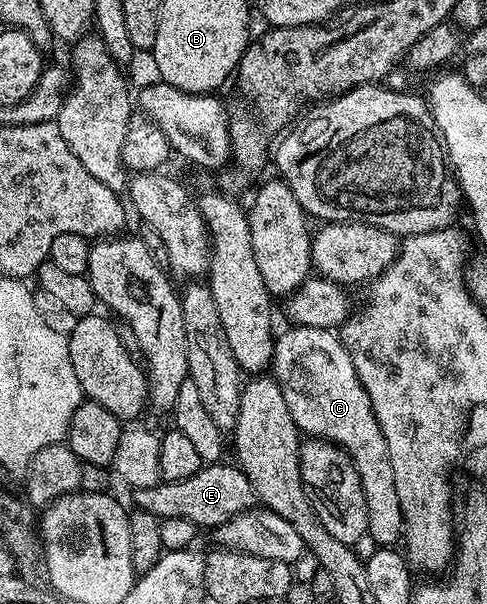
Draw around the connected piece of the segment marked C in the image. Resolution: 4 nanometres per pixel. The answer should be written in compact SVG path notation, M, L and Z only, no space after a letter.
M296 325L288 329L290 331L282 335L280 332L273 341L272 378L277 380L298 431L314 439L325 439L352 457L367 501L367 533L378 548L392 548L402 538L405 518L399 505L399 493L395 493L391 453L387 453L387 441L379 429L379 421L375 421L367 389L363 389L336 330Z

